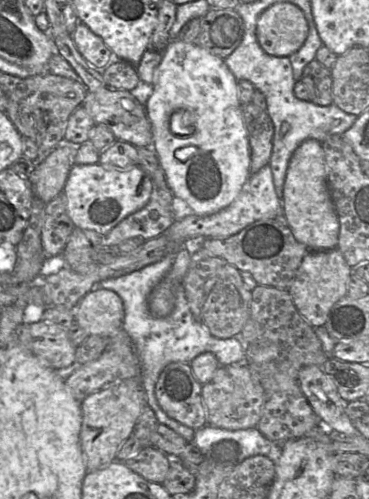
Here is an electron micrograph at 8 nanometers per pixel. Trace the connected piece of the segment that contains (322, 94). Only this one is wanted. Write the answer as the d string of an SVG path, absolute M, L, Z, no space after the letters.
M316 59L305 66L301 81L307 87L311 102L319 106L328 106L333 103L330 69L323 66Z

